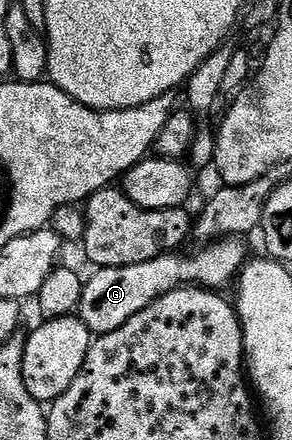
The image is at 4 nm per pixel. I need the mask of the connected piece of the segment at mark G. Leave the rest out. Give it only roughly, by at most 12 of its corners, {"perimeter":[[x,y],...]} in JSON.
{"perimeter":[[240,238],[138,266],[96,268],[78,315],[96,336],[181,286],[224,290]]}

